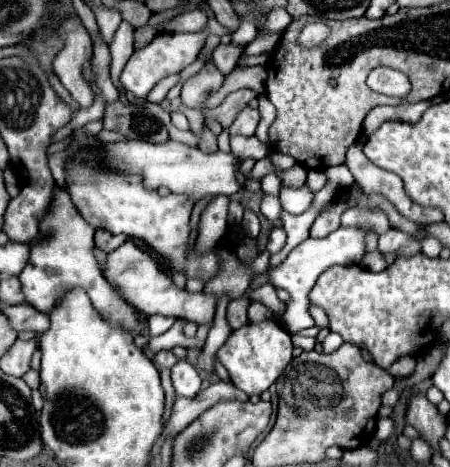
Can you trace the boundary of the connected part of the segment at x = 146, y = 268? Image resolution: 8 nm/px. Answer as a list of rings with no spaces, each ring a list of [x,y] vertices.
[[[126,241],[116,251],[108,255],[108,269],[106,277],[120,285],[126,299],[132,301],[142,313],[146,315],[166,315],[174,319],[188,319],[194,323],[210,323],[214,319],[216,309],[216,295],[208,295],[204,291],[190,293],[174,285],[172,277],[160,267],[160,263],[144,249],[140,249],[134,241]]]

